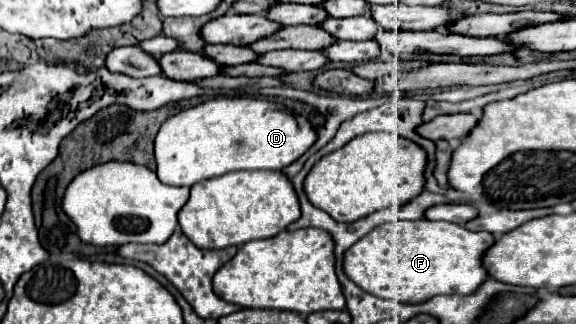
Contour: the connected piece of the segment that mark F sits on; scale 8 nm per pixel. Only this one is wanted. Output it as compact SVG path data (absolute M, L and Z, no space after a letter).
M425 218L415 222L393 220L377 226L373 232L357 240L357 244L353 244L349 250L345 250L343 272L365 292L407 304L423 302L437 294L473 294L479 288L479 284L487 278L487 272L481 264L481 256L493 242L495 238L489 236L489 232L471 232L451 222L431 222Z

